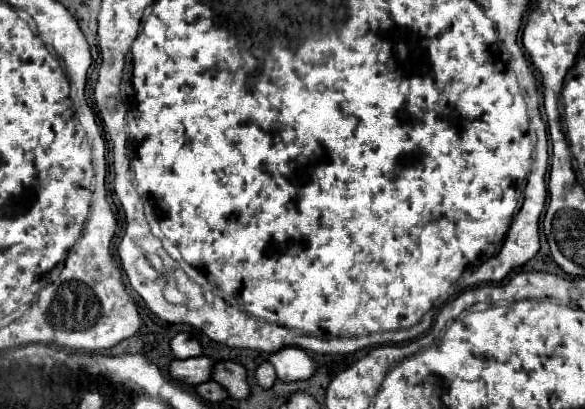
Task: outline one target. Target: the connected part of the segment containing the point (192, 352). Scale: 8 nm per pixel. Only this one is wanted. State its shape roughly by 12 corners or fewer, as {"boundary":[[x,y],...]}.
{"boundary":[[187,333],[171,339],[171,351],[177,359],[203,355],[203,347]]}

